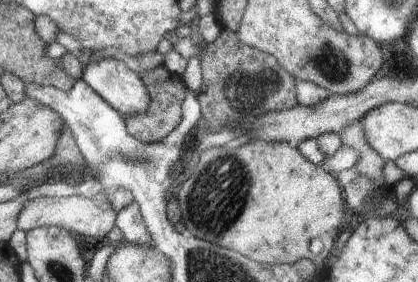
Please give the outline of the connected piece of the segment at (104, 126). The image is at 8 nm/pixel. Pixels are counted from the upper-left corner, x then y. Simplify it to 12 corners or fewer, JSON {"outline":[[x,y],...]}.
{"outline":[[82,78],[68,92],[25,83],[62,115],[90,178],[164,205],[203,122],[198,95],[165,140],[146,144]]}

